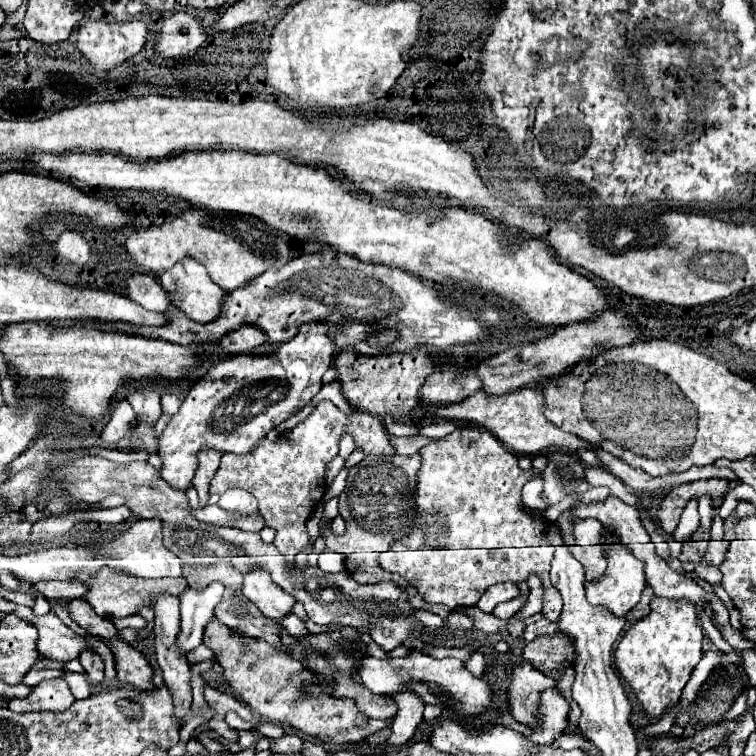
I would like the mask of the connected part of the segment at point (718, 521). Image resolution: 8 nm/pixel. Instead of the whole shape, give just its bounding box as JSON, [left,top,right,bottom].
[711,508,724,540]

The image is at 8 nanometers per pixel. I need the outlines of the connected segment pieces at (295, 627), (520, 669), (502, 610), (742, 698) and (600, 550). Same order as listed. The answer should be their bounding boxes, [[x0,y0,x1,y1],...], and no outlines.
[[281,613,311,638],[508,660,556,726],[492,595,527,620],[722,689,748,722],[572,546,606,580]]

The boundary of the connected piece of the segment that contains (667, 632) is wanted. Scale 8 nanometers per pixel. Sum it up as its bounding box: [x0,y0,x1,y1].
[614,596,704,716]

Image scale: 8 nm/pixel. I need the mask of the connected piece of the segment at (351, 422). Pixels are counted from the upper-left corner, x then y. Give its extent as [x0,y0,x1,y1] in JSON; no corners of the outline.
[210,400,394,556]

